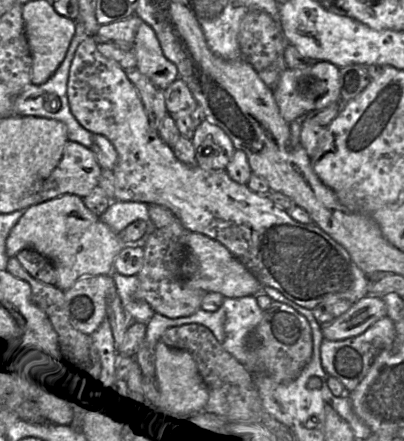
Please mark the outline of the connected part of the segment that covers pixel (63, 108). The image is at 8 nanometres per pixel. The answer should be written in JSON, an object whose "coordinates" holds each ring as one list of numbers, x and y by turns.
{"coordinates":[[75,21,75,35,70,43,66,56,56,70,56,72,43,84,35,85,33,83,27,85,24,90,14,97,12,102,12,110,8,115,19,116,38,116,50,119,56,119,63,122,67,127,68,140,77,142,86,148,91,148,93,134,86,130,73,116,68,96,67,96,67,82,69,77,70,66,78,45,88,35,85,33,84,26,81,22]]}

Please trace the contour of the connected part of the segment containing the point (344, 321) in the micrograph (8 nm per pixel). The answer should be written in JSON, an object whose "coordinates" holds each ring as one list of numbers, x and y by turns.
{"coordinates":[[366,295,336,319,321,324,322,335,324,339,331,341,353,338,385,316,387,308,382,298]]}

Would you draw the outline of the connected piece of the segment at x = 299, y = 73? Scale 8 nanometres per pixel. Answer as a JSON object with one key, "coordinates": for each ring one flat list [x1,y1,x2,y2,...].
{"coordinates":[[317,61,300,69,285,68,273,89,280,114,289,124,296,119,303,119,311,111,341,101,340,92,340,68,327,61]]}

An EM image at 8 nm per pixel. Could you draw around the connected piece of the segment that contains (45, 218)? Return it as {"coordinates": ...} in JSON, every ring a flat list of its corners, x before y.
{"coordinates":[[74,194,31,205,11,229,6,240,6,253,10,257,25,248,31,248,48,258,56,272,56,286,66,291,83,277,110,275,113,261,126,245,101,219,90,212,83,199]]}

